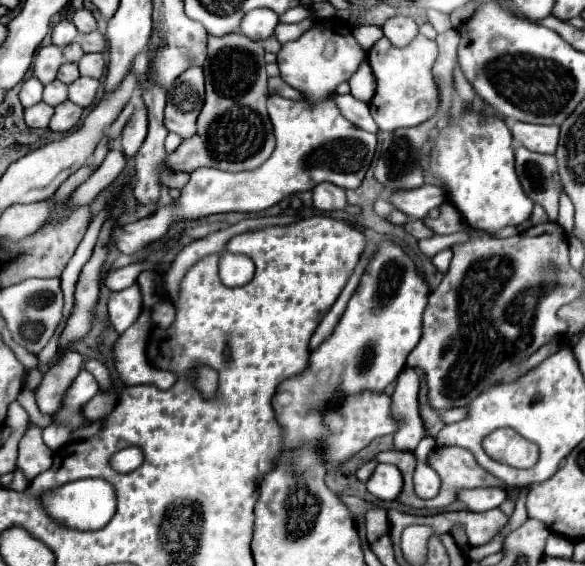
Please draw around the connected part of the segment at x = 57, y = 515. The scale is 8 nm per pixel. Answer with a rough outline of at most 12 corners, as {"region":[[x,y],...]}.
{"region":[[82,479],[42,493],[54,523],[104,529],[116,511],[104,479]]}

